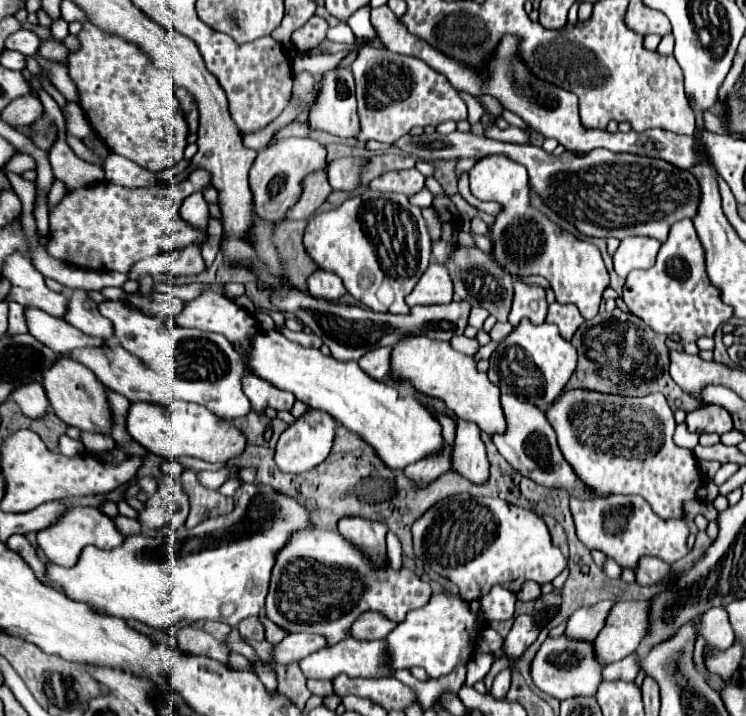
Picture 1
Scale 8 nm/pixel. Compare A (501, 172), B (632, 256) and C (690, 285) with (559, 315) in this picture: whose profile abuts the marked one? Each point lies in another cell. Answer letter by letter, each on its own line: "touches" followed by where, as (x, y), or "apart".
A: touches (574, 306)
B: apart
C: apart

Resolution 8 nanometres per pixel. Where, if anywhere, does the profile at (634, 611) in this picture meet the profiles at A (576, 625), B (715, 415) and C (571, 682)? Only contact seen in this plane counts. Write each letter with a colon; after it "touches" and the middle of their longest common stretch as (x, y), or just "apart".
A: touches (605, 622)
B: apart
C: touches (596, 655)

